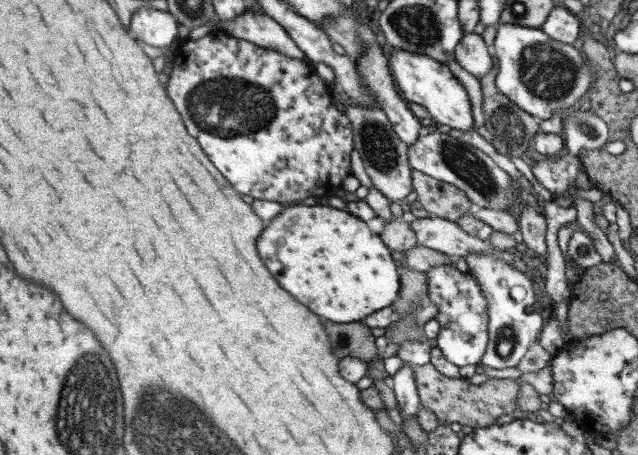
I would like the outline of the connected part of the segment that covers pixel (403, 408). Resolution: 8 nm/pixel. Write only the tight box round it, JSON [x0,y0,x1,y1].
[388,362,420,420]

